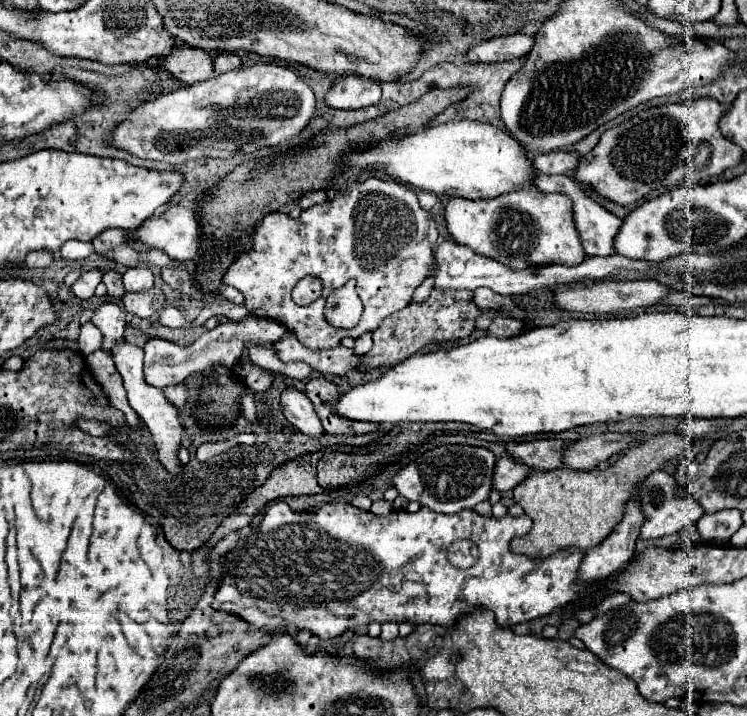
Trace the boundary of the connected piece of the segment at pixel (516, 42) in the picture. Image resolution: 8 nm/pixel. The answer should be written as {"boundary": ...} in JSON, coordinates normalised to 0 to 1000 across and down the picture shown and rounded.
{"boundary":[[[691,45],[691,47],[680,47],[680,50],[667,50],[659,56],[651,56],[635,67],[627,70],[621,84],[629,84],[635,89],[640,87],[677,87],[685,81],[699,81],[712,70],[715,61],[715,50],[707,50],[701,45]]]}

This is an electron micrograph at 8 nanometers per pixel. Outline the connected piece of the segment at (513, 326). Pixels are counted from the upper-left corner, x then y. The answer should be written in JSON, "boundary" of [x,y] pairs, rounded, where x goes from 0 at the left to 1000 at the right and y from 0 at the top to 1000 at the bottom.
{"boundary":[[[664,441],[659,447],[659,455],[653,461],[656,469],[664,472],[683,472],[683,469],[693,469],[699,464],[699,450],[688,447],[688,444],[677,444],[677,441]]]}

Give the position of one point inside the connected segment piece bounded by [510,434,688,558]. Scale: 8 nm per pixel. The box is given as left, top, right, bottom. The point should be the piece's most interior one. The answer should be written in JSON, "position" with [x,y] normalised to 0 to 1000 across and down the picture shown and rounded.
{"position":[760,709]}

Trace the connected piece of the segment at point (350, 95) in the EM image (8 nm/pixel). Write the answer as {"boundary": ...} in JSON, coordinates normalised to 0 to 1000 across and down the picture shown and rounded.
{"boundary":[[[461,106],[434,134],[434,142],[442,151],[452,154],[479,154],[509,140],[509,117],[503,112],[490,112],[487,106]]]}

